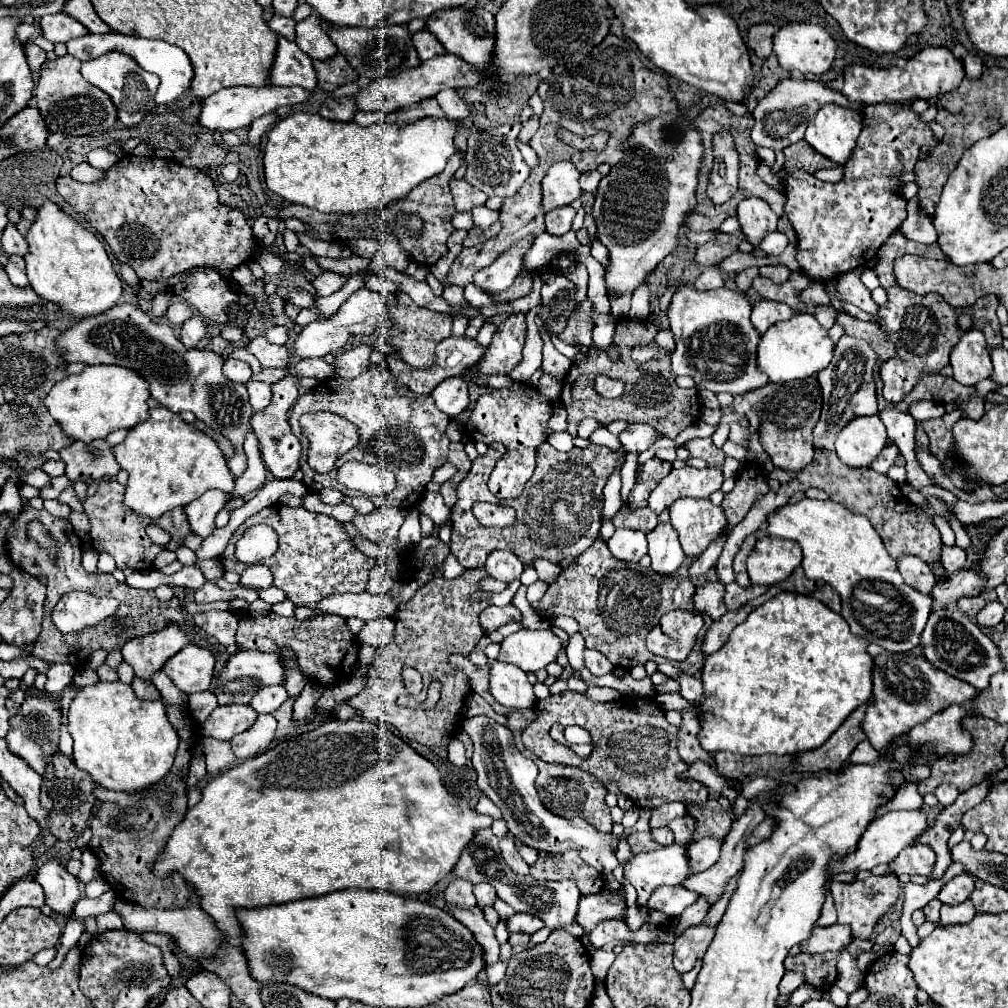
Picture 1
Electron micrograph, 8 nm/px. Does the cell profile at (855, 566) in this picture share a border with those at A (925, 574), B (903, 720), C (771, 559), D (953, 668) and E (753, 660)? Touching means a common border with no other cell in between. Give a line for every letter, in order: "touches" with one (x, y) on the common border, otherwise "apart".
A: touches (907, 582)
B: touches (897, 652)
C: touches (792, 540)
D: touches (924, 627)
E: touches (849, 629)

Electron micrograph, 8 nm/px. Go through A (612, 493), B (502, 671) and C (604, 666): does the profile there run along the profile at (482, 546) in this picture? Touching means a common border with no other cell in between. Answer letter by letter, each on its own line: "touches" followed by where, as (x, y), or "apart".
A: touches (603, 494)
B: apart
C: apart

